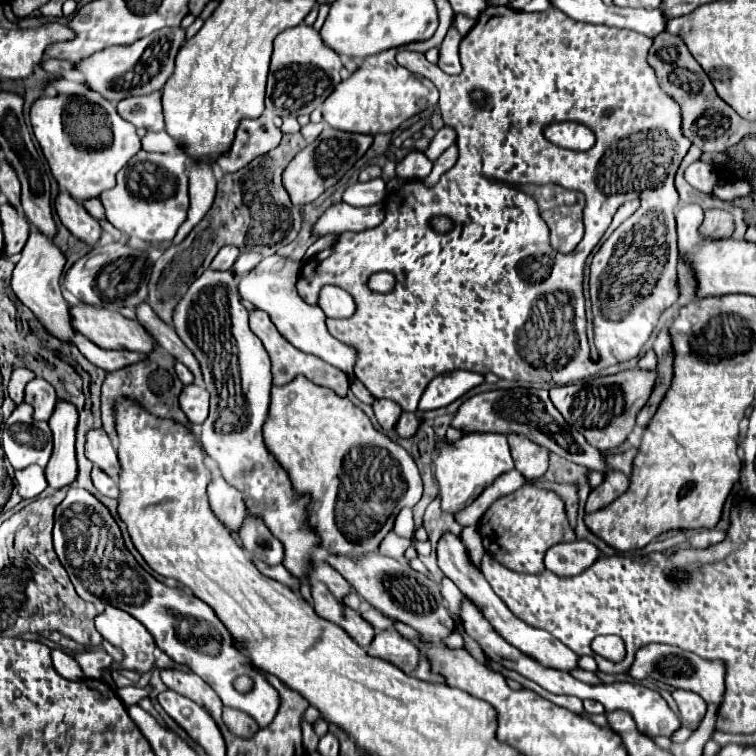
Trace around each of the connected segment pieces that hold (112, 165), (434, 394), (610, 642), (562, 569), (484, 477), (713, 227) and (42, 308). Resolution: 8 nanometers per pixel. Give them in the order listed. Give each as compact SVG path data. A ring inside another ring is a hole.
M98 93L44 95L32 103L30 123L54 179L78 201L112 189L116 185L116 173L142 149L136 127L120 119L116 107Z
M452 371L448 375L436 377L424 391L424 397L420 399L420 411L430 411L430 409L440 409L450 405L452 401L460 399L466 395L470 389L478 387L484 383L484 377L472 371Z
M600 635L592 641L591 648L596 654L616 663L626 655L624 641L618 635Z
M570 541L570 543L552 545L544 561L546 561L546 567L556 575L572 577L588 569L598 557L600 557L600 551L596 549L596 545L588 541Z
M468 433L456 443L440 441L438 445L438 457L434 461L434 475L440 487L440 499L442 509L448 513L458 513L474 499L502 473L510 471L514 467L514 461L510 457L506 435L502 433Z
M708 209L700 233L704 235L732 235L734 221L732 215L724 209Z
M32 227L28 243L22 249L22 259L16 263L16 269L12 275L12 289L14 289L16 297L28 309L32 309L32 313L46 325L46 329L54 337L58 337L62 341L72 341L74 329L70 325L70 307L60 291L60 275L64 271L64 263L66 263L66 259L62 255L62 251L54 245L54 241Z

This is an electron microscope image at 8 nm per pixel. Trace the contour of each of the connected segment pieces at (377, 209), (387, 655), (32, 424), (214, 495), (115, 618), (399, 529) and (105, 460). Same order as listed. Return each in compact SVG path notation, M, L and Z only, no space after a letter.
M344 201L330 205L320 219L312 225L312 235L324 237L332 233L344 233L344 231L366 231L384 219L384 207L382 205L370 205L370 207L352 207Z
M386 629L376 633L374 641L368 647L368 653L372 657L390 661L392 665L400 667L408 675L416 669L420 659L420 649L416 649L416 645L406 637L402 637L396 629Z
M22 403L12 411L2 431L2 449L14 469L24 469L32 463L46 467L52 455L48 421L36 421L32 411L32 405Z
M216 477L208 487L208 497L210 497L210 507L220 519L220 523L230 533L238 533L246 517L246 507L240 493L236 493L236 489L232 489L222 477Z
M108 605L104 613L96 617L98 633L114 647L124 651L124 667L134 673L148 673L154 665L154 639L148 629L132 615L118 607Z
M402 509L398 515L396 515L396 521L394 521L394 529L392 529L396 535L400 537L406 537L406 539L412 539L414 537L414 521L412 521L412 509Z
M90 429L86 433L86 457L110 477L118 477L120 465L118 465L116 449L110 443L110 437L106 435L104 429Z

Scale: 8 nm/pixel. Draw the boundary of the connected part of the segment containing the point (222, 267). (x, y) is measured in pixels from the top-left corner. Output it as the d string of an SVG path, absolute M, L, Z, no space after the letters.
M224 247L224 249L220 249L218 251L218 255L214 257L214 261L212 261L212 269L218 269L218 271L228 271L232 265L234 265L234 261L238 259L238 255L240 255L240 249L238 247Z

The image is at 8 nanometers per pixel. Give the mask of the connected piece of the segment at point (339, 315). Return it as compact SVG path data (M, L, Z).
M326 285L320 291L318 305L326 313L326 317L332 317L332 319L346 319L346 317L352 317L356 311L354 297L348 291L334 285Z

